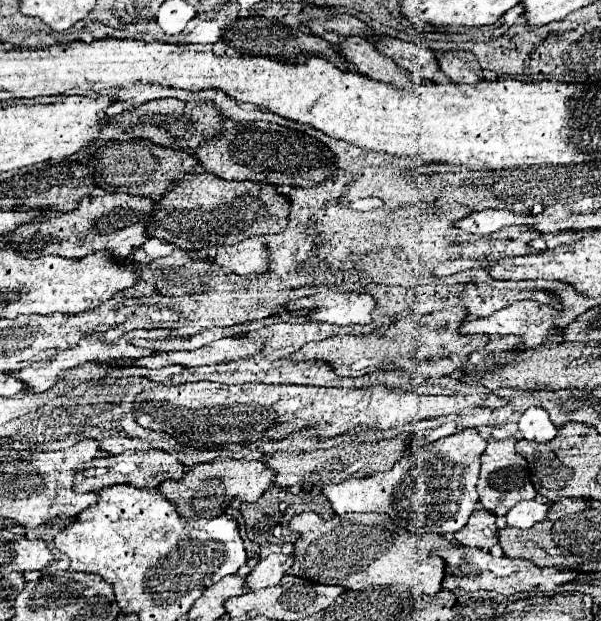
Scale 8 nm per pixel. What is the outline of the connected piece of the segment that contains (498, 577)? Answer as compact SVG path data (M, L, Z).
M451 549L451 551L439 551L443 559L447 559L447 575L443 579L443 589L455 593L455 595L465 595L477 589L487 589L495 591L501 595L513 595L513 593L551 593L559 585L573 581L575 577L581 577L585 573L581 571L569 571L569 569L555 569L555 567L537 567L531 561L525 559L509 559L509 557L493 557L489 551L485 553L483 549Z

